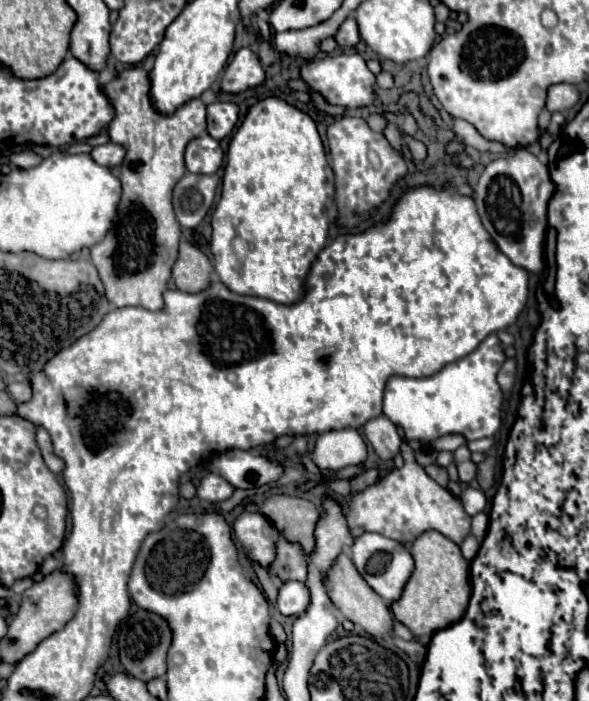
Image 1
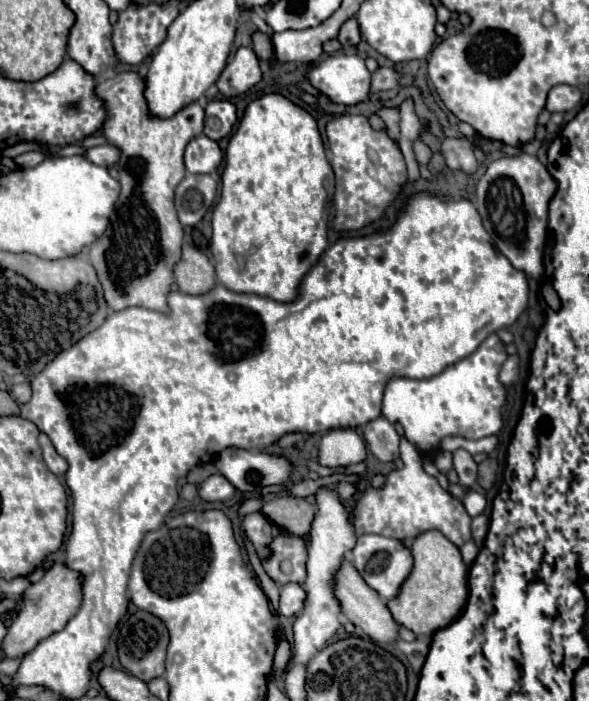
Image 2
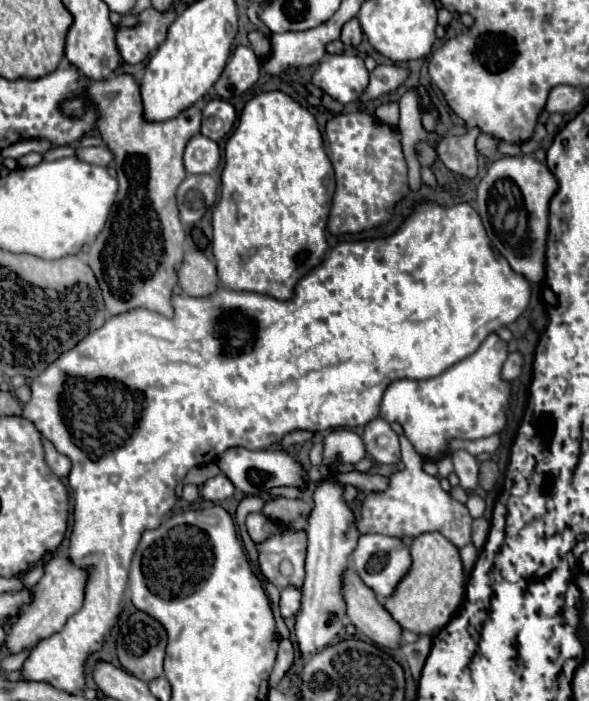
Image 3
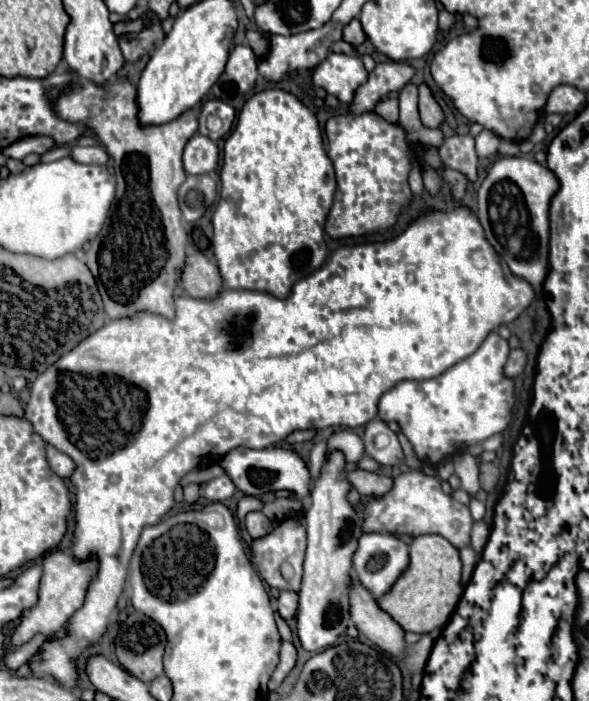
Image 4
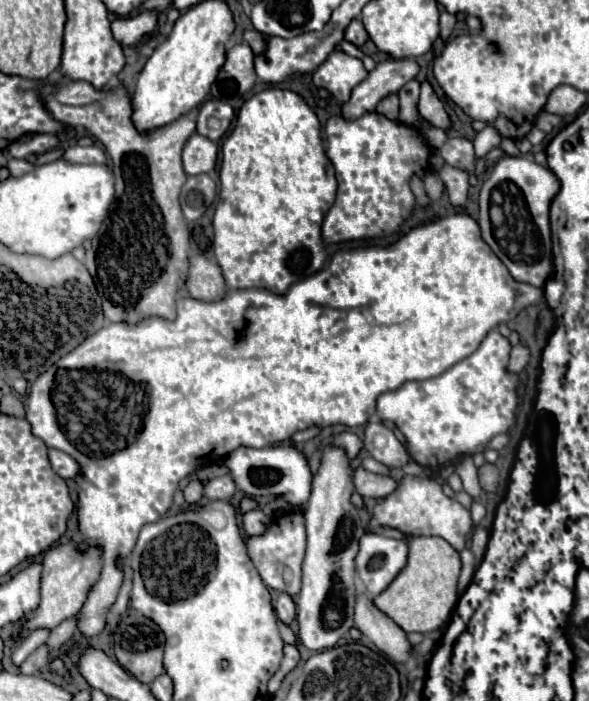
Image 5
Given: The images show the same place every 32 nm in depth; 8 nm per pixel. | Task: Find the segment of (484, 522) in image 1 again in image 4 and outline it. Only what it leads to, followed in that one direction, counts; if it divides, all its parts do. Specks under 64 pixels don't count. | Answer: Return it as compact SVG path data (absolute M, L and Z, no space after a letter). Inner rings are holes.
M480 520L480 522L476 522L476 524L472 526L472 548L476 550L478 556L480 556L482 550L484 550L484 544L486 544L486 540L488 540L488 534L490 534L490 526L488 526L484 520Z

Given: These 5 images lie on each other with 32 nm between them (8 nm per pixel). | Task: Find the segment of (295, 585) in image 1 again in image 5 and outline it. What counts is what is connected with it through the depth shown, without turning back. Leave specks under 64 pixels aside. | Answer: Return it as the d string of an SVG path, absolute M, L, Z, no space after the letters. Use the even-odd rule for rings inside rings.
M280 594L276 598L276 614L282 622L290 624L294 618L296 618L296 604L294 604L294 598L290 594Z

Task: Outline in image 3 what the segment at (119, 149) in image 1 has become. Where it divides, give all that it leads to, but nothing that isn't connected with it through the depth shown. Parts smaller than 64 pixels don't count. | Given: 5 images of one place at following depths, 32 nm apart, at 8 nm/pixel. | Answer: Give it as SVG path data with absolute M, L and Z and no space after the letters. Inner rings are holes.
M94 146L94 148L78 148L76 154L80 160L90 162L90 164L98 164L98 166L108 166L114 160L114 154L108 146Z

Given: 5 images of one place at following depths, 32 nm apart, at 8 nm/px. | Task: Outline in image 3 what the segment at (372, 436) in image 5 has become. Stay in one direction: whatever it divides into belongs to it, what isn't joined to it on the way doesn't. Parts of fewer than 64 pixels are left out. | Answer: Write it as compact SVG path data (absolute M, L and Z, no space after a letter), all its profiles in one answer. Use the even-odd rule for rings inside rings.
M374 418L364 428L364 444L370 456L382 464L396 464L400 460L398 434L384 418Z

